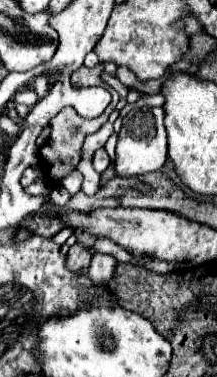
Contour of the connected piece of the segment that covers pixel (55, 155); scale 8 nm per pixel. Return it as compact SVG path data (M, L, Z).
M113 99L105 109L105 113L91 121L79 117L73 107L63 107L57 113L57 117L51 121L51 127L53 127L51 137L41 147L41 167L53 183L57 183L61 175L77 167L85 137L89 133L95 133L109 119L109 113L113 113L115 105L117 101Z

